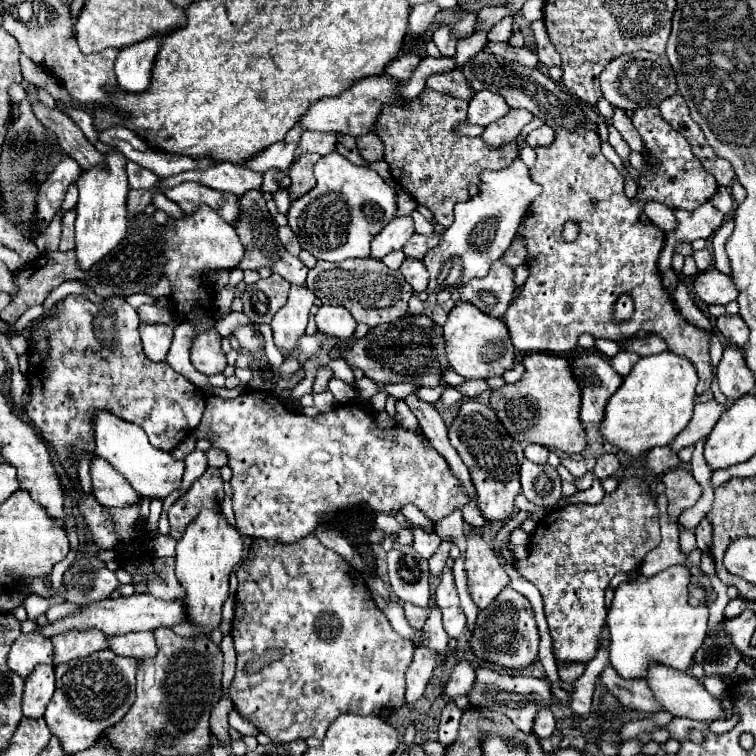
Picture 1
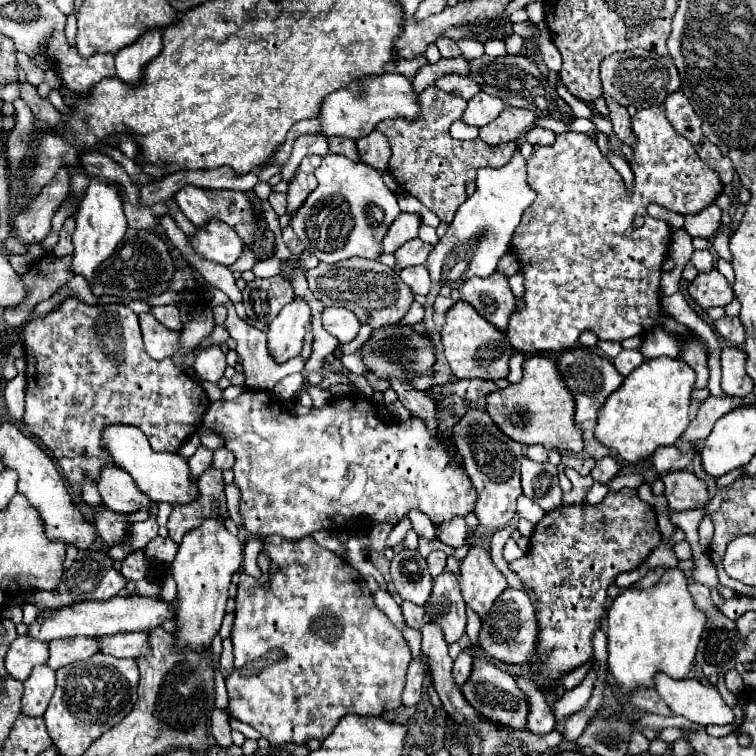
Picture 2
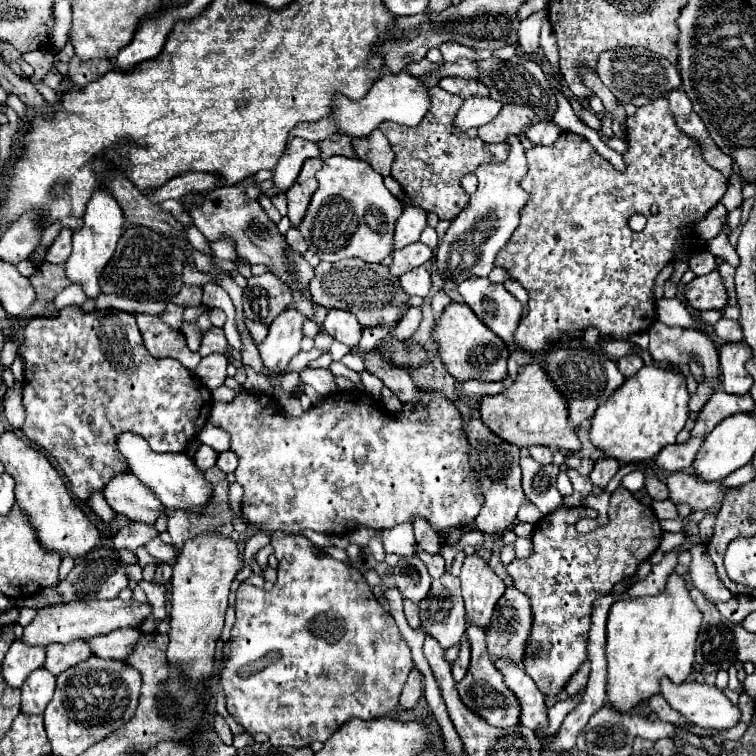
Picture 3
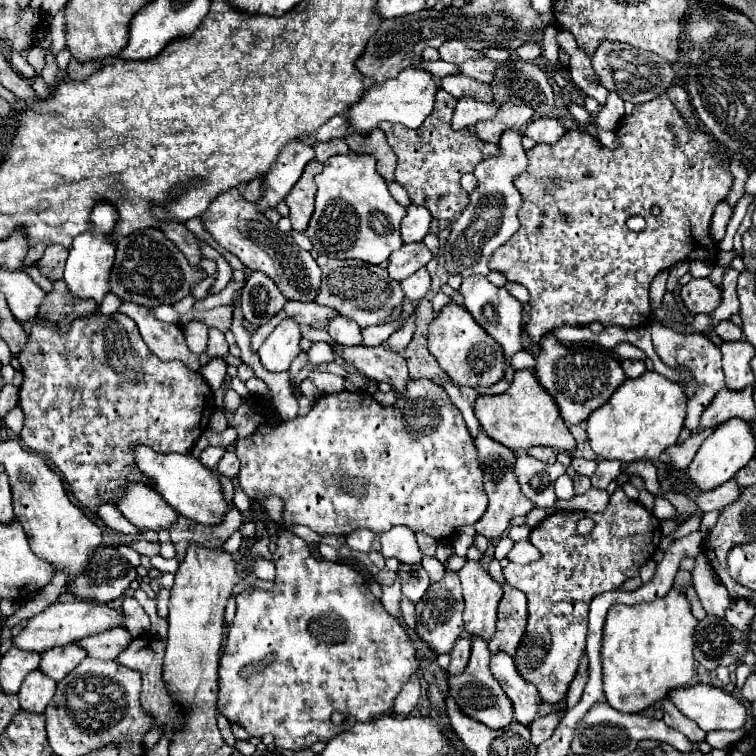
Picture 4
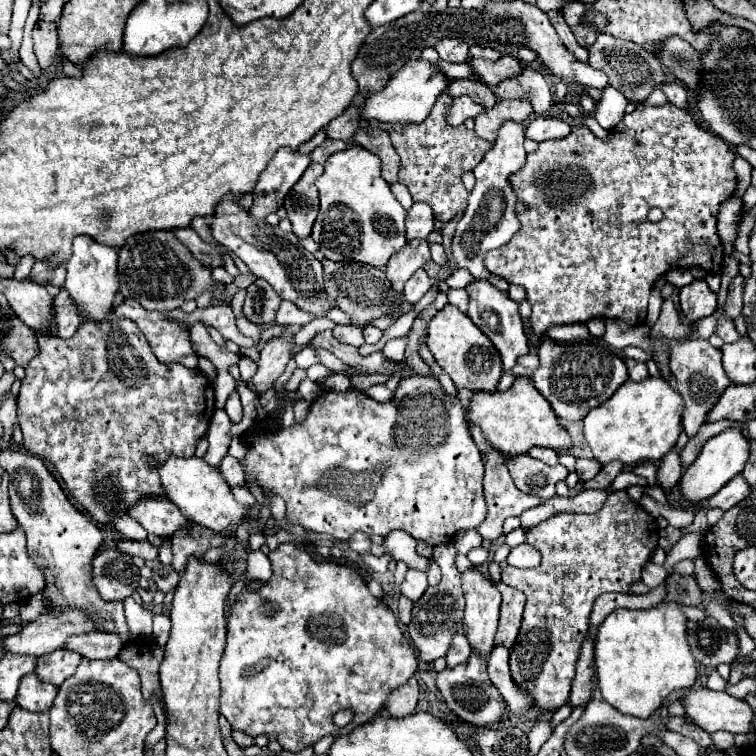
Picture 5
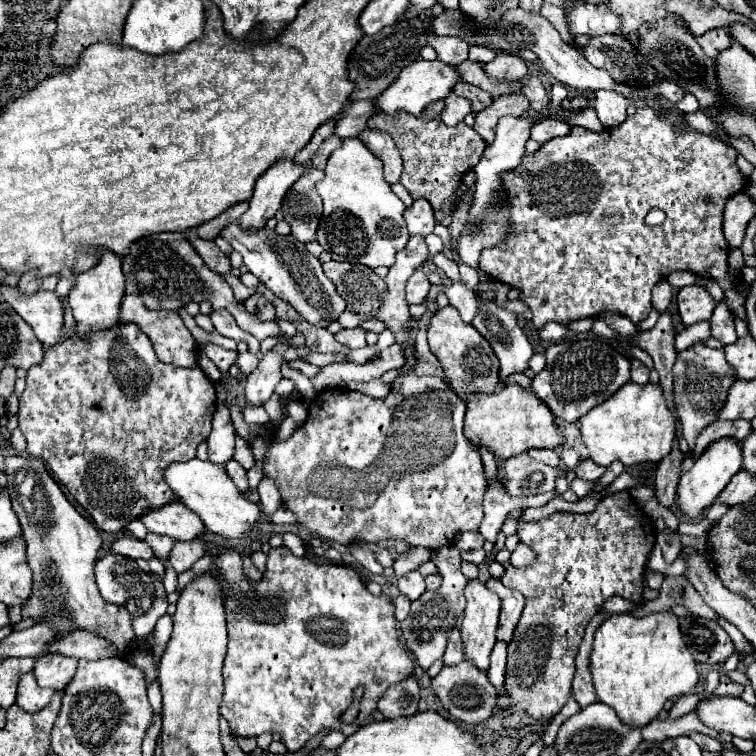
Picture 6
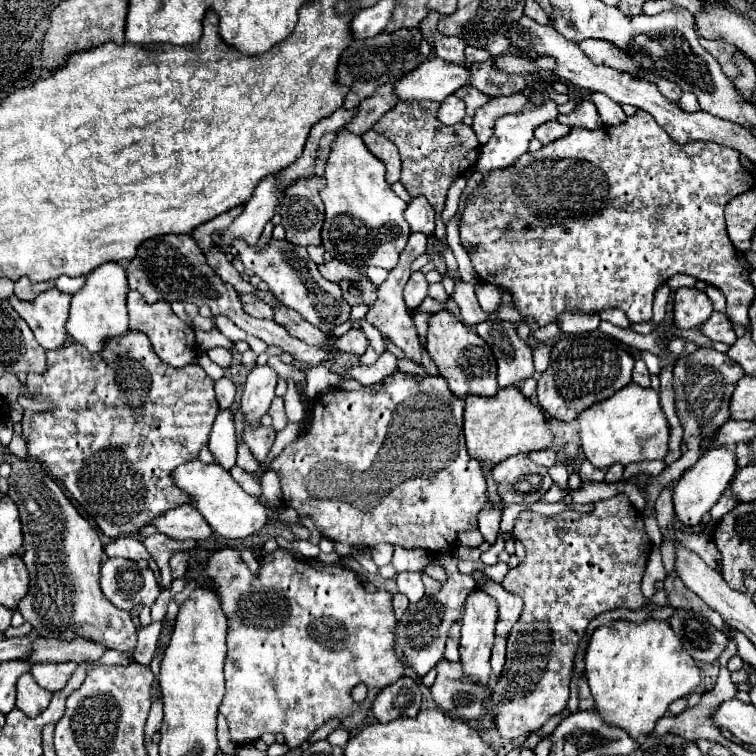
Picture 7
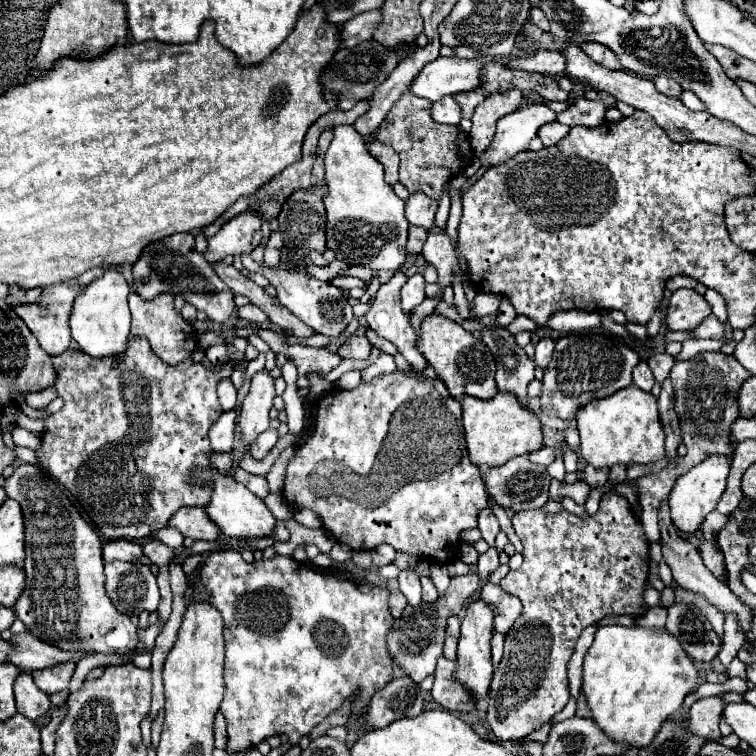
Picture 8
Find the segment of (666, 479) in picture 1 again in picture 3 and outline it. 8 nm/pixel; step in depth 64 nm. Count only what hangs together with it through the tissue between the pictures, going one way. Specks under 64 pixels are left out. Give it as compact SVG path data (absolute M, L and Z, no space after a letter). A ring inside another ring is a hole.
M686 472L670 474L666 486L668 498L674 504L688 504L692 510L708 510L724 498L724 488L720 484L702 482L698 476Z

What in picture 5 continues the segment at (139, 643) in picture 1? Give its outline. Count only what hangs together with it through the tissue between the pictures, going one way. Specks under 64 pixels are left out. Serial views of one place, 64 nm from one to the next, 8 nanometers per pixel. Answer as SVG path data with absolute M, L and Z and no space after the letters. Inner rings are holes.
M90 632L68 638L64 648L70 648L84 658L98 660L98 658L116 658L118 652L124 648L124 642L116 632Z

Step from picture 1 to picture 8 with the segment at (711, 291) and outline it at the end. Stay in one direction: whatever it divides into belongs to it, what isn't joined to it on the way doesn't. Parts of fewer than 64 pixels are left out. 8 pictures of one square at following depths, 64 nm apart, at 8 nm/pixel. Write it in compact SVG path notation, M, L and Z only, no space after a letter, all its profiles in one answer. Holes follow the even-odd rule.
M680 288L670 298L666 324L670 330L694 330L710 312L704 296L696 290Z

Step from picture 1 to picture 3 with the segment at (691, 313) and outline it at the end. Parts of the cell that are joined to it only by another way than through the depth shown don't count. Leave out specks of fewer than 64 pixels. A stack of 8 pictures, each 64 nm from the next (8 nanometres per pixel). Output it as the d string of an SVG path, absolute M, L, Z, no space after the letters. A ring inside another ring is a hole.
M660 298L656 302L656 314L658 314L658 320L668 324L668 326L682 326L682 328L696 328L696 330L702 330L704 334L708 334L692 316L690 312L686 310L684 302L680 298Z

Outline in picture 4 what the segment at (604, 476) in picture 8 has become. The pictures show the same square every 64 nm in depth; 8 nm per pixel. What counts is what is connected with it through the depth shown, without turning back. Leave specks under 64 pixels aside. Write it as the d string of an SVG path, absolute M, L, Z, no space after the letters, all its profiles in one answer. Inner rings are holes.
M572 458L572 468L582 476L592 476L596 470L596 462L586 458Z

